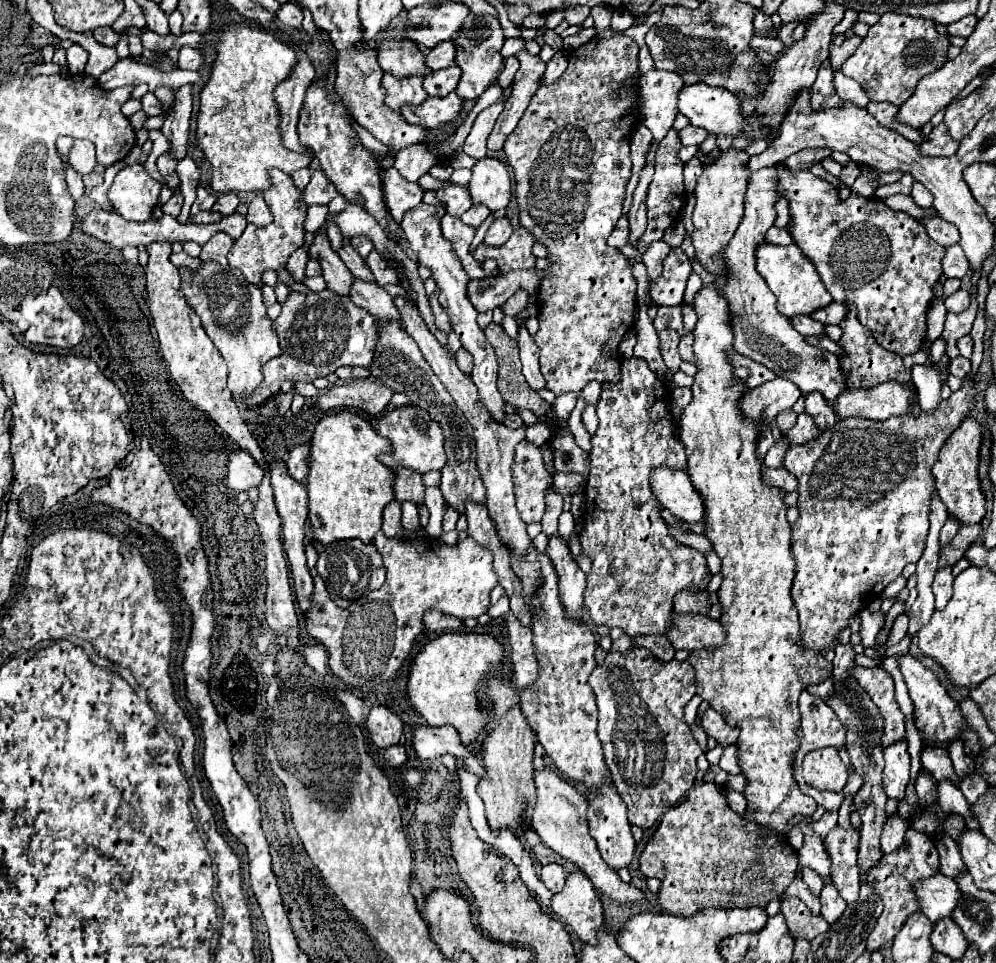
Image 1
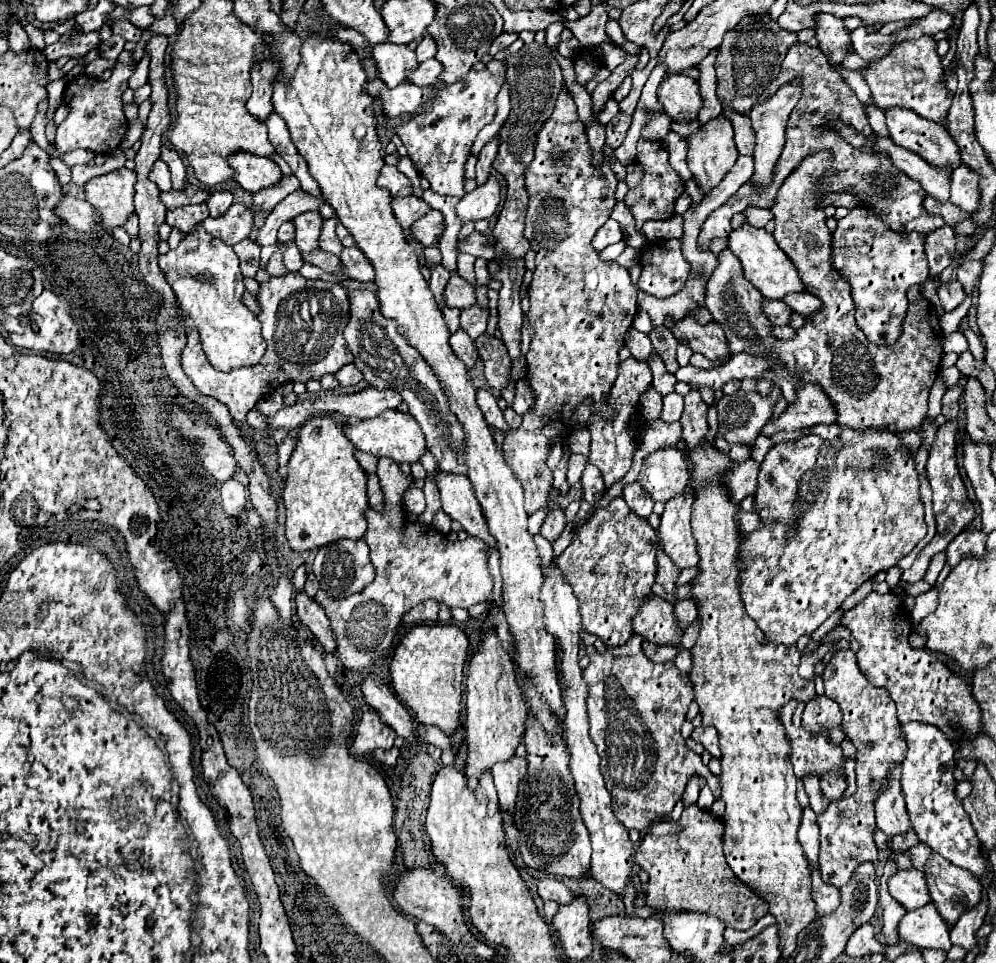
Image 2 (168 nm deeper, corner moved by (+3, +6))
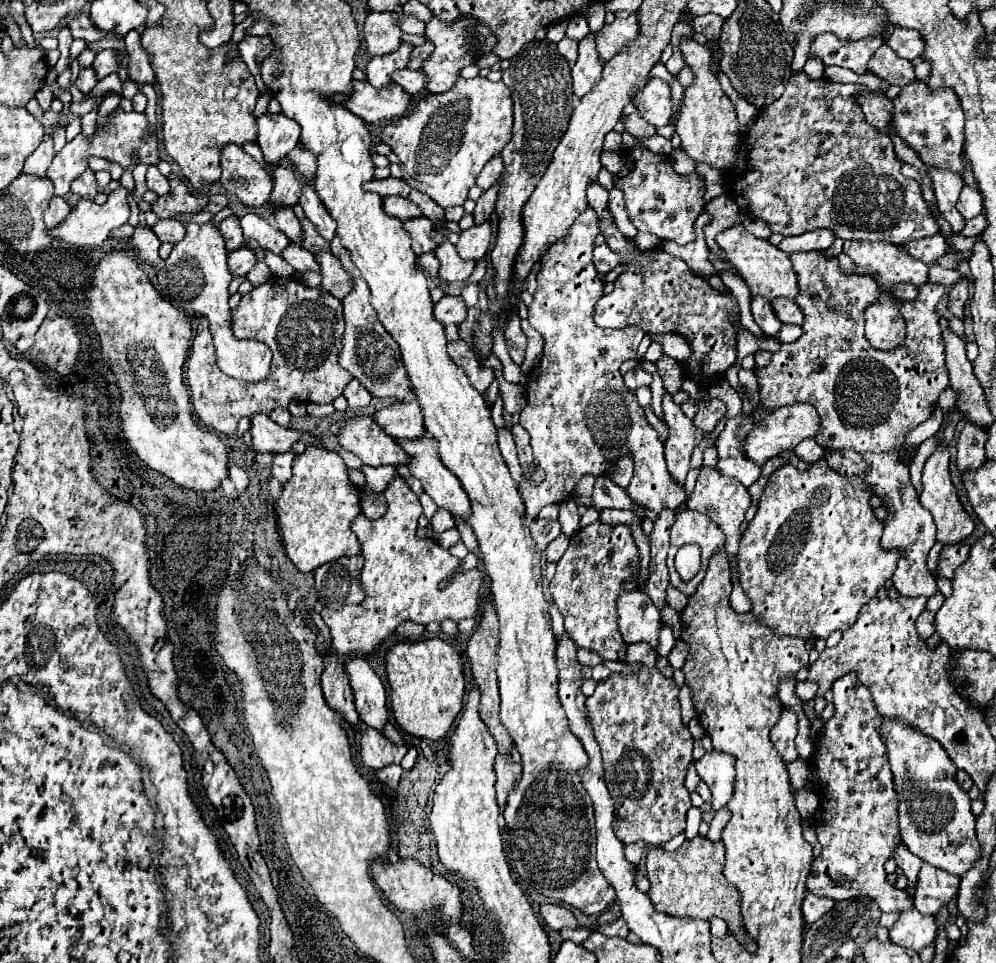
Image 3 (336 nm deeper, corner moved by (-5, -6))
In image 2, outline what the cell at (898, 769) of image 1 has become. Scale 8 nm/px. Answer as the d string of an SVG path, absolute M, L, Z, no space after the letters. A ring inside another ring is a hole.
M901 764L897 768L893 768L891 780L887 782L885 790L875 800L877 826L889 838L893 838L897 834L907 834L907 830L911 828L907 808L905 808L905 800L903 800L903 794L901 794L899 776L901 776Z

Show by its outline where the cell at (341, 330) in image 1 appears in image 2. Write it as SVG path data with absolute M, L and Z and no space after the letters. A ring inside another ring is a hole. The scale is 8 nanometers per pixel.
M301 274L271 276L267 282L259 284L255 300L261 308L257 318L267 342L265 356L257 366L235 368L229 372L215 370L201 350L197 328L185 328L187 344L181 354L185 374L201 394L225 404L235 422L243 422L255 402L267 396L267 392L275 392L283 382L305 384L307 380L319 380L325 374L335 374L339 368L353 362L353 354L343 340L343 328L349 320L349 300L341 284L307 280Z

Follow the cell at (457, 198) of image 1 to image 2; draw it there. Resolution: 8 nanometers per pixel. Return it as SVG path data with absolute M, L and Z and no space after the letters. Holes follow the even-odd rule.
M471 70L469 76L465 76L465 80L437 88L435 98L419 114L395 128L395 134L405 144L407 156L411 158L415 170L421 178L429 180L433 192L457 198L465 194L463 182L466 159L479 130L495 118L495 98L503 82L503 76L491 74L489 70Z

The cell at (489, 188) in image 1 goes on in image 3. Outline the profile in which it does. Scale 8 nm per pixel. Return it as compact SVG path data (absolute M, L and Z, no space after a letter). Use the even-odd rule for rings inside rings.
M491 220L483 224L473 224L471 228L463 230L457 242L457 252L465 260L481 260L487 254L491 242Z

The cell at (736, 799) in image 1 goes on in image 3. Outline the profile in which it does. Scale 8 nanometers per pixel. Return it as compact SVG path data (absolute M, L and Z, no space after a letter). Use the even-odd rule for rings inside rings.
M641 668L635 674L609 674L587 698L589 718L603 752L605 782L615 802L613 828L625 844L645 842L661 846L685 830L685 814L691 808L685 788L693 738L681 720L679 686L657 668Z

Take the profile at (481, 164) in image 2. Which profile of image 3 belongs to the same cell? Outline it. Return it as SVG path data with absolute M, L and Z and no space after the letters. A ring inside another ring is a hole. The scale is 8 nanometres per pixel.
M493 184L493 186L491 186L489 190L485 190L483 196L477 200L477 208L475 208L475 212L473 212L477 224L479 224L481 220L487 220L487 218L491 216L493 208L495 208L495 200L497 200L497 190L499 190L499 186Z

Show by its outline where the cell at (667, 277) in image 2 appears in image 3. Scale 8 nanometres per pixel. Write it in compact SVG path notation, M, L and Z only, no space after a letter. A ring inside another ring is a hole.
M597 180L589 184L587 190L589 206L597 210L601 220L605 220L605 228L601 232L607 236L607 244L619 252L621 262L627 262L625 272L615 280L615 290L605 294L595 306L595 322L601 328L625 328L625 326L641 326L645 332L679 332L693 338L693 360L681 362L685 366L687 376L701 382L701 378L711 378L715 374L725 374L725 370L735 362L735 328L733 320L737 320L737 302L730 293L723 294L713 290L709 282L697 274L693 274L687 264L663 250L649 252L631 252L631 242L615 228L613 216L607 212L609 190L601 186Z

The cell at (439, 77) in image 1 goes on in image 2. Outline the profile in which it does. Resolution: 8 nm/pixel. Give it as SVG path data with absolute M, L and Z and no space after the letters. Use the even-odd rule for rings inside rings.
M425 60L419 64L417 70L409 72L409 82L417 84L417 86L433 86L433 84L437 84L441 70L443 70L443 66L437 60Z

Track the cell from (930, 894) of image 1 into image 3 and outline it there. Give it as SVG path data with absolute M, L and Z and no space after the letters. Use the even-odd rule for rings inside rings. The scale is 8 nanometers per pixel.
M847 672L845 676L837 678L833 682L833 704L835 714L825 722L825 734L815 744L813 750L813 762L819 768L819 780L821 780L821 804L813 816L813 824L817 828L819 842L823 846L823 854L813 862L811 874L809 874L809 892L823 898L833 900L849 900L857 896L869 896L873 898L883 912L905 912L913 908L913 896L907 890L899 890L893 884L889 884L885 874L885 850L893 850L895 842L899 840L899 794L895 790L893 772L889 766L889 752L885 742L881 740L881 724L883 718L879 716L869 688L865 688L857 672Z

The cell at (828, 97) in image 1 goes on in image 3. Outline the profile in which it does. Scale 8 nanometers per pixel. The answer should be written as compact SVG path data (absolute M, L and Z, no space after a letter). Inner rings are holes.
M803 70L793 72L779 100L759 110L753 128L741 136L741 160L729 174L733 198L741 212L749 212L767 222L771 232L797 236L817 228L831 228L843 240L869 240L907 244L939 234L921 186L917 180L901 174L901 160L895 156L887 134L873 128L853 100L859 84L839 84L827 78L809 78Z

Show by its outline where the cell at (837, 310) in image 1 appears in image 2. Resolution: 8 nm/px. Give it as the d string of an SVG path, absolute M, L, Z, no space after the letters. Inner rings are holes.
M807 292L789 294L789 296L785 296L783 302L787 302L787 306L793 308L793 312L803 314L803 316L809 316L809 314L813 314L815 310L821 308L821 300L815 298L813 294L807 294Z

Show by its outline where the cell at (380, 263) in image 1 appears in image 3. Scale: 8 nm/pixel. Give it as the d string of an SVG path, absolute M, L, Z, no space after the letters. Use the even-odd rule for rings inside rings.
M319 252L317 260L321 262L321 288L329 294L333 294L335 298L345 298L351 290L353 290L353 278L349 276L349 272L343 268L343 264L339 262L339 258L335 258L331 252Z

